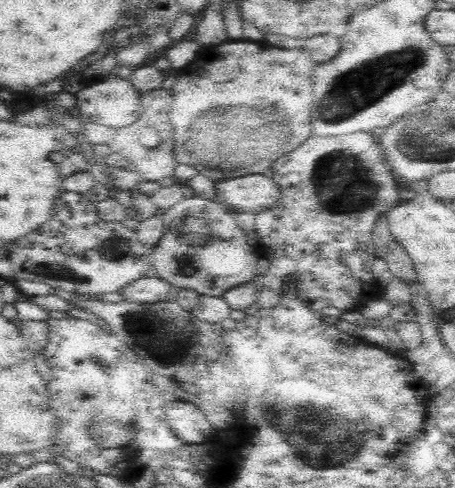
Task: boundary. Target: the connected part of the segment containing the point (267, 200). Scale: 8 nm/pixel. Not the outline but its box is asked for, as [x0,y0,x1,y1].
[216,176,276,220]

